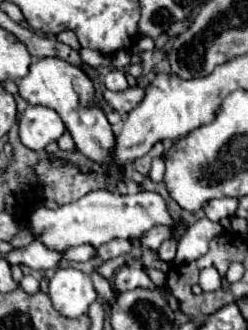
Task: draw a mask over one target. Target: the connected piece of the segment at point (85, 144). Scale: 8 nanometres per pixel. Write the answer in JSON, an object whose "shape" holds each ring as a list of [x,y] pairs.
{"shape":[[[57,57],[37,59],[31,65],[29,73],[19,81],[19,93],[29,105],[43,105],[57,111],[57,115],[63,119],[65,127],[69,129],[77,149],[83,155],[87,155],[95,163],[103,163],[103,165],[111,163],[111,147],[115,143],[115,135],[111,131],[105,111],[95,101],[93,81],[83,69],[73,67]]]}

